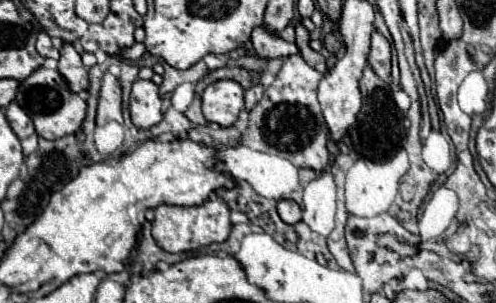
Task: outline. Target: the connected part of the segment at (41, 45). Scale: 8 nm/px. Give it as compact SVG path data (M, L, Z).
M40 33L38 35L38 41L36 41L36 49L42 57L52 57L52 59L58 59L58 49L56 49L56 43L52 41L52 37L48 33Z

